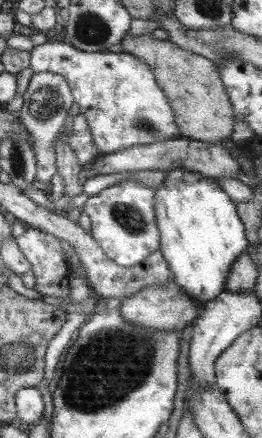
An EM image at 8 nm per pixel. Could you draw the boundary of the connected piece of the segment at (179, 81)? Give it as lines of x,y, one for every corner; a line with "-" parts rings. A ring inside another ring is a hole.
126,32
122,36
121,47
124,53
137,56
149,65
150,72
156,77
154,81
157,81
158,88
169,100
169,106
180,127
180,137
218,144
230,135
232,104
216,64
205,56
178,47
168,39
155,39
150,34
133,36

